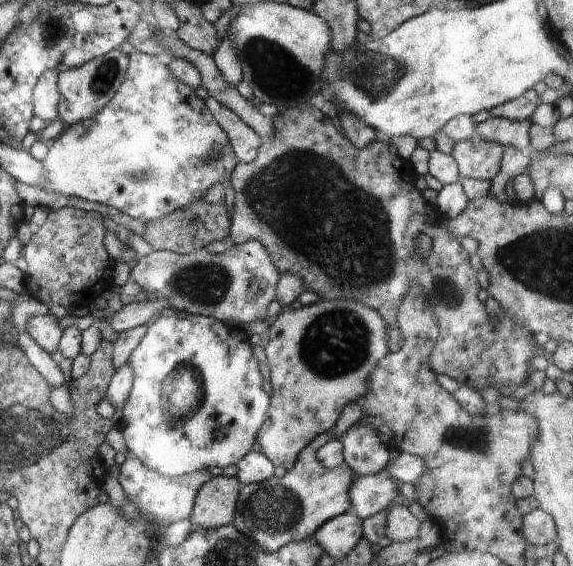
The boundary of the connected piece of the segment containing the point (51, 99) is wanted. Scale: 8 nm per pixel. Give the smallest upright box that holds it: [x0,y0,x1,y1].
[32,70,59,123]

